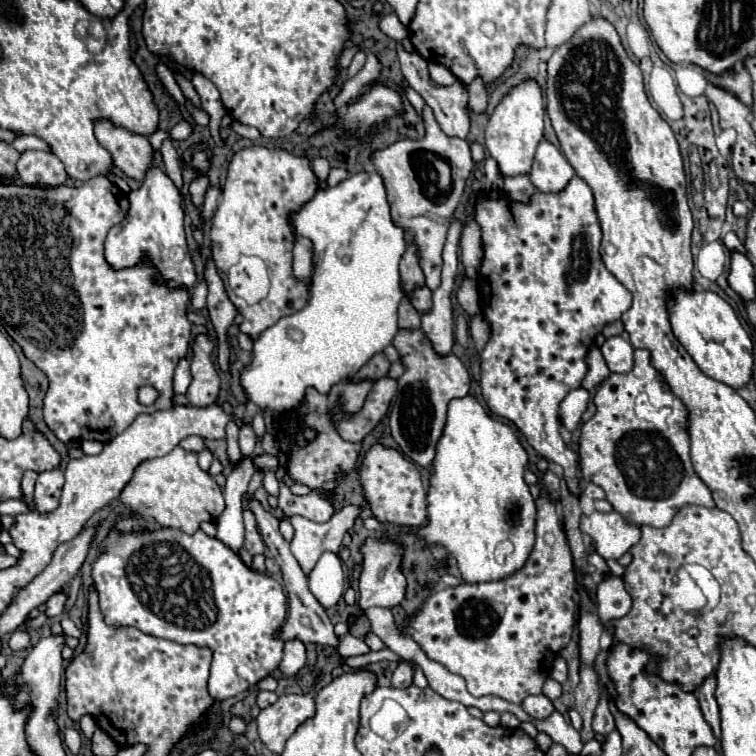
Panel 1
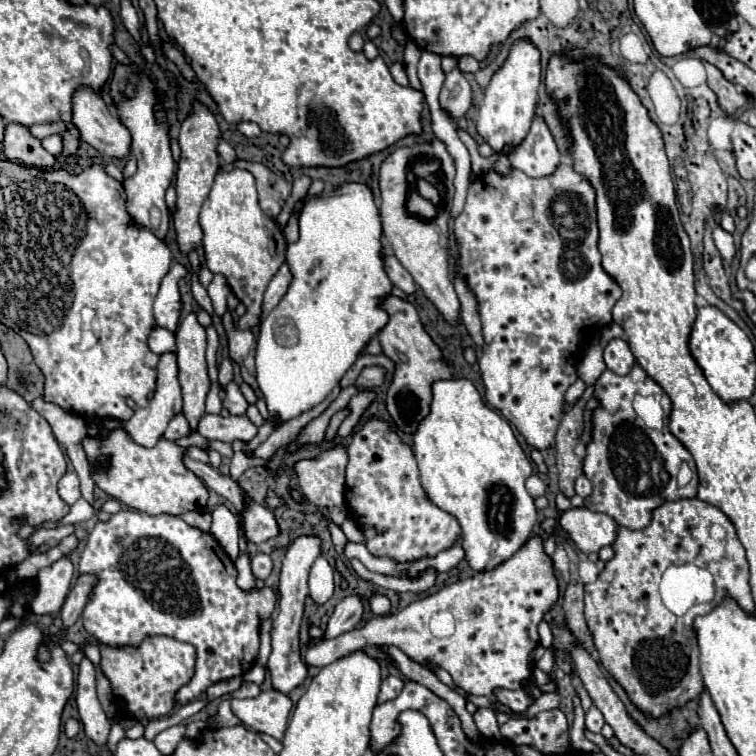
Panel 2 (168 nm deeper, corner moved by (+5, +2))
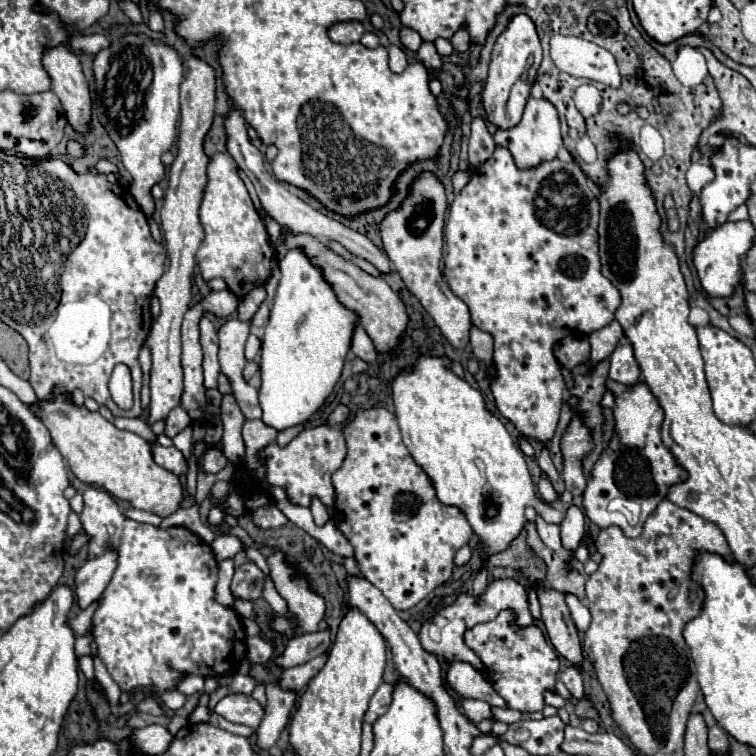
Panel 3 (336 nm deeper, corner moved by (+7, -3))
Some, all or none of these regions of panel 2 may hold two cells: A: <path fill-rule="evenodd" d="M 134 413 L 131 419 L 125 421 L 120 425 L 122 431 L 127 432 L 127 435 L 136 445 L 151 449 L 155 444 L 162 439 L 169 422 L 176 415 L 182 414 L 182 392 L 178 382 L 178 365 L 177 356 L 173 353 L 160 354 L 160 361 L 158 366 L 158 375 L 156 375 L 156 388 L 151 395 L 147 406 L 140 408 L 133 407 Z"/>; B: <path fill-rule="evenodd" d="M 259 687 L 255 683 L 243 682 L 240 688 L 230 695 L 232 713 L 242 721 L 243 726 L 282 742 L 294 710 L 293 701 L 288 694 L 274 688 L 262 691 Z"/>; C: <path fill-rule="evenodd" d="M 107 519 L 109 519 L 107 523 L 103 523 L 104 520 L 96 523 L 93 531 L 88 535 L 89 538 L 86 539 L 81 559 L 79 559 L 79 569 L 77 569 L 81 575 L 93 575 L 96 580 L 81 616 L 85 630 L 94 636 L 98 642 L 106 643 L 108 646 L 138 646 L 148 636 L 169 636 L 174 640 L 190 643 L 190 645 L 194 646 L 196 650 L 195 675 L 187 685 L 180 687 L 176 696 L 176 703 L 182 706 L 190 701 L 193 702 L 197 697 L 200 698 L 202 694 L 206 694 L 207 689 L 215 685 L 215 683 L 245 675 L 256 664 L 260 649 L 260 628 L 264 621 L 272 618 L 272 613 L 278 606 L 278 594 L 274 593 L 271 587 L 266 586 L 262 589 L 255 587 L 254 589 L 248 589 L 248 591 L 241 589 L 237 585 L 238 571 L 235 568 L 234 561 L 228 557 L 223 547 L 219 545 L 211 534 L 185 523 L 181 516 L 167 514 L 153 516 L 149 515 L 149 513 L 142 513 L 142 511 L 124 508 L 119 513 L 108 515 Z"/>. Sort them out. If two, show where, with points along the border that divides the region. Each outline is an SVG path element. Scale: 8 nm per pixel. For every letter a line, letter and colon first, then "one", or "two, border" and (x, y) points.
A: one
B: two, border (261, 690), (253, 698), (232, 698)
C: one

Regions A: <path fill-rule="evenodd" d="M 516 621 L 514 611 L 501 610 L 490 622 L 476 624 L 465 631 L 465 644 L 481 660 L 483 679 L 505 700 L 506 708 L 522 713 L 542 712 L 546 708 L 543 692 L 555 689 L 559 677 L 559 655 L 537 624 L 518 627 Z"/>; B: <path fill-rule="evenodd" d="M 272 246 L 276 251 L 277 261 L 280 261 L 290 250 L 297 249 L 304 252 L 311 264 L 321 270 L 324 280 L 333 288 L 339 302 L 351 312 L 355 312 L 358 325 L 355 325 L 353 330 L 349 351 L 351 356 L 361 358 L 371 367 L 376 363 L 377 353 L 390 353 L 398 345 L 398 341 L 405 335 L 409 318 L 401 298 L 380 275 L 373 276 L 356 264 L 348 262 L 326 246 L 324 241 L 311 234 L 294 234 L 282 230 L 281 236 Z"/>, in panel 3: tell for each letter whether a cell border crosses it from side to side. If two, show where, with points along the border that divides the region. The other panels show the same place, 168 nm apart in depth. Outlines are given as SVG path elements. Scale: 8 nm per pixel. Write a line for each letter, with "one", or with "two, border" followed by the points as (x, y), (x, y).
A: one
B: two, border (358, 325), (367, 333), (378, 352)

